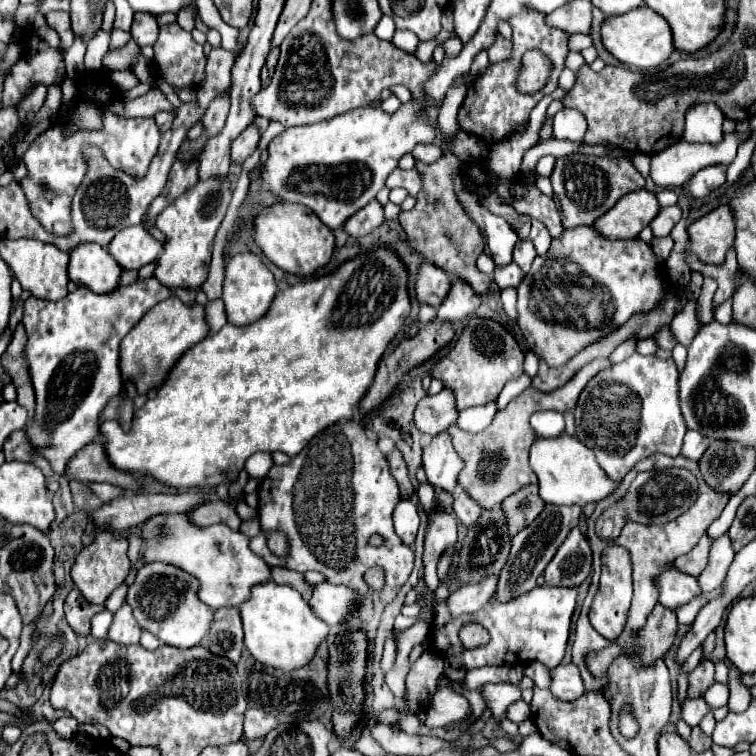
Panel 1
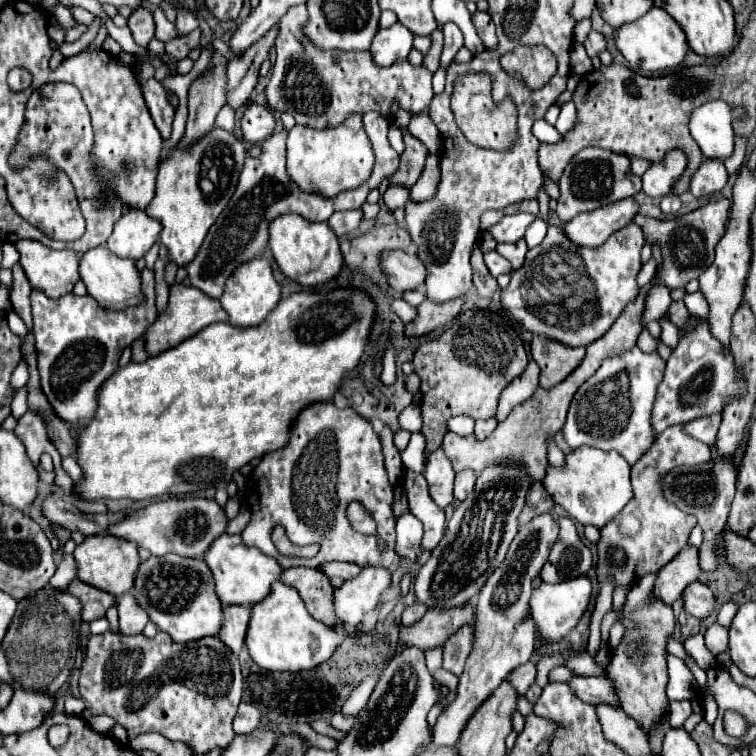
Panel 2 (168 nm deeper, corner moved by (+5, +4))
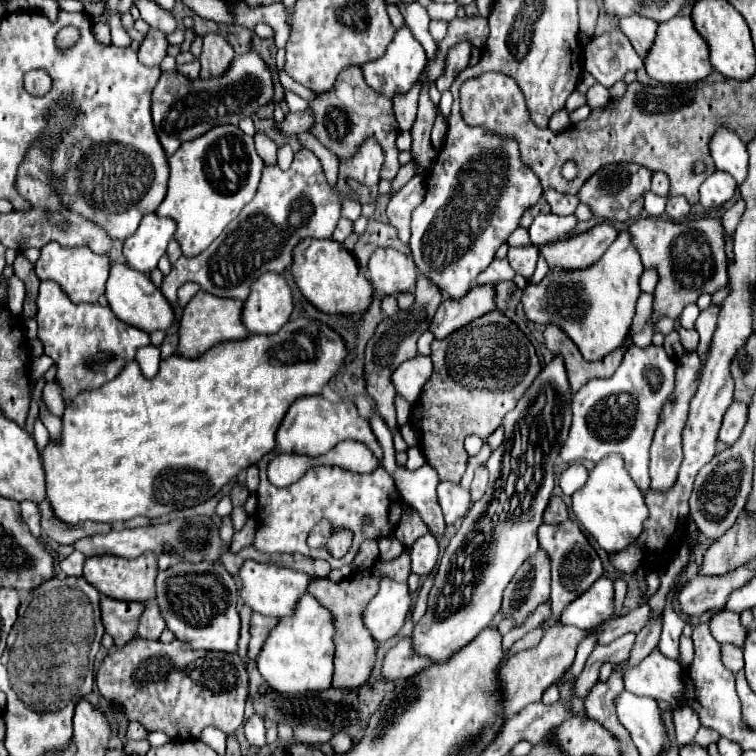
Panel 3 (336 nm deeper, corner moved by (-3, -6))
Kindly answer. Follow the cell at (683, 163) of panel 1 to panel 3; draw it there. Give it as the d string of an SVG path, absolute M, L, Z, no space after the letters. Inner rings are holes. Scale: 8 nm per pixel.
M646 193L644 197L644 209L650 217L660 217L664 213L664 207L666 207L666 199L664 197L658 197L654 193Z

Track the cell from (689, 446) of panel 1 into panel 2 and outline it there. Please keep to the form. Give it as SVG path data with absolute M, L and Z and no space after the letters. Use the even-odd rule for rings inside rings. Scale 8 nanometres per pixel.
M720 415L694 419L694 421L690 421L690 423L684 425L686 435L696 437L698 441L702 441L702 443L706 443L706 445L714 445L714 439L716 439L716 431L718 431L720 419L722 419Z

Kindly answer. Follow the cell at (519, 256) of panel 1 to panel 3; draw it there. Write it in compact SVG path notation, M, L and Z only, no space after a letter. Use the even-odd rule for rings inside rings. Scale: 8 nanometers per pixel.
M510 247L508 251L508 261L512 265L512 269L518 275L530 277L536 269L536 261L538 261L538 249L532 247Z

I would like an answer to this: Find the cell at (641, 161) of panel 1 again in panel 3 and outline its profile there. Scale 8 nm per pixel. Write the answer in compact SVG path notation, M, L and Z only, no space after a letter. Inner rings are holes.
M660 171L654 173L654 177L652 177L652 193L660 195L660 197L666 197L668 191L670 191L670 181L668 181L666 173L660 173Z

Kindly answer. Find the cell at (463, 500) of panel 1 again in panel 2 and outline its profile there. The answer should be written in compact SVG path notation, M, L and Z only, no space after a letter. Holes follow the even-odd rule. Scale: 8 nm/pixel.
M460 471L456 473L456 481L454 481L454 497L456 501L464 501L466 497L470 497L474 493L474 473L472 471Z

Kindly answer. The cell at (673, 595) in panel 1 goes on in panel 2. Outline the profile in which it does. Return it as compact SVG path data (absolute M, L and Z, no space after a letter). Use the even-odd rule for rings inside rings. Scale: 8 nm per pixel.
M700 581L686 585L686 589L682 591L682 607L690 615L698 619L706 619L714 611L714 595L710 587Z

